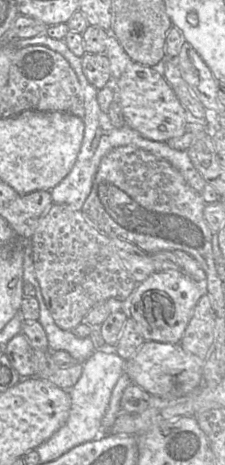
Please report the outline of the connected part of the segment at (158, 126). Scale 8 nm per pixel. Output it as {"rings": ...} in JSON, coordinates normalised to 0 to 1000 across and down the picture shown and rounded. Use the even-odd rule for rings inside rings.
{"rings":[[[587,133],[538,166],[502,174],[502,189],[511,217],[538,230],[560,269],[649,299],[742,305],[831,267],[831,241],[707,146]]]}

